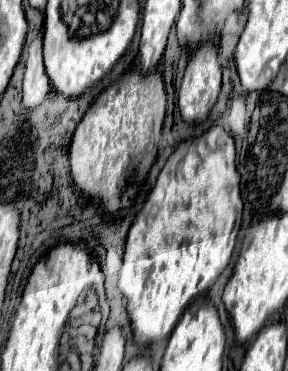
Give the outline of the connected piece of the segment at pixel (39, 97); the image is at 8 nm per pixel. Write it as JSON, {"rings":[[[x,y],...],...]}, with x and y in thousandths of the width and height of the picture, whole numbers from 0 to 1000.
{"rings":[[[132,94],[104,127],[97,127],[97,159],[90,159],[90,197],[76,224],[76,256],[83,256],[83,288],[111,294],[153,272],[153,261],[174,245],[174,213],[153,191],[146,170],[146,100]]]}

